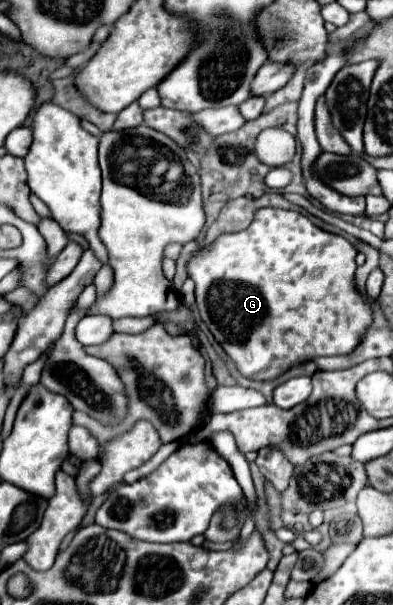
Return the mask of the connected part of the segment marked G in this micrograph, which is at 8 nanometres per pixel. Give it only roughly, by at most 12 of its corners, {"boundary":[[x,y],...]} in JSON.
{"boundary":[[284,209],[196,251],[196,305],[272,381],[356,349],[356,249]]}

